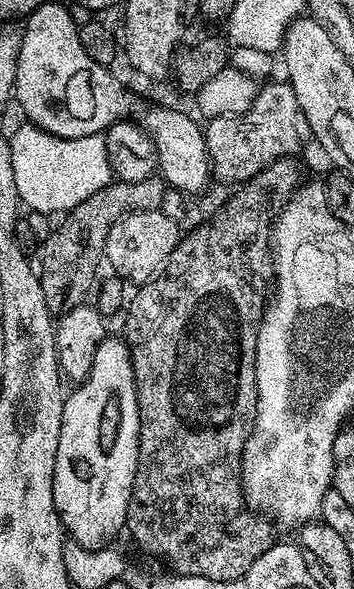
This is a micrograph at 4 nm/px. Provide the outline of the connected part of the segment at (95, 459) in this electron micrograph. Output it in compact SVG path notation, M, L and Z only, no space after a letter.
M107 338L100 342L94 355L94 365L86 380L64 400L64 414L60 422L60 442L56 446L56 466L52 482L52 498L69 539L82 548L100 551L113 545L114 539L126 526L130 499L134 497L134 479L138 469L138 399L134 389L134 375L130 366L130 352L125 341Z

